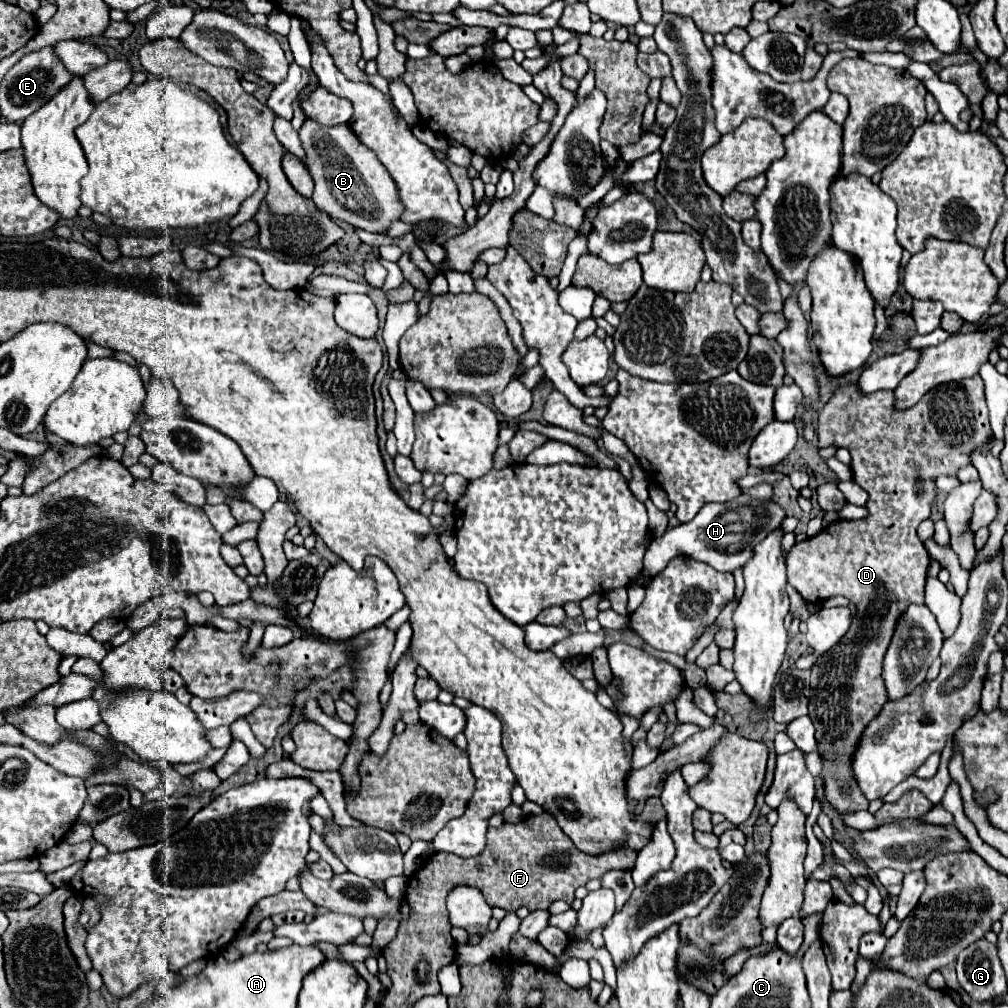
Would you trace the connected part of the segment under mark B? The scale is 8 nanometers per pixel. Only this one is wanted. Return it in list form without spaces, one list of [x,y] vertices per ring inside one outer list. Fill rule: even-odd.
[[[306,120],[300,130],[300,140],[306,150],[306,168],[316,184],[312,200],[318,210],[374,234],[386,230],[392,220],[400,218],[404,208],[394,180],[380,160],[350,132],[348,124],[326,128]]]

